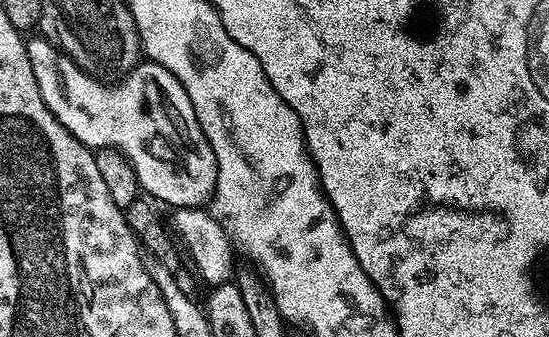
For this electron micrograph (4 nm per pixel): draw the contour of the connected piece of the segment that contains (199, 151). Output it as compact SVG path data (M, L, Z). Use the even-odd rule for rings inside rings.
M40 35L34 37L34 41L28 42L27 48L39 95L43 95L43 103L47 103L51 115L59 119L68 133L75 135L81 143L94 151L117 150L132 165L140 190L156 202L167 203L171 205L170 208L176 209L202 208L212 200L218 175L215 153L199 126L190 96L171 71L167 71L161 64L143 61L113 80L115 82L105 83L83 71L67 54L53 49L52 40Z

